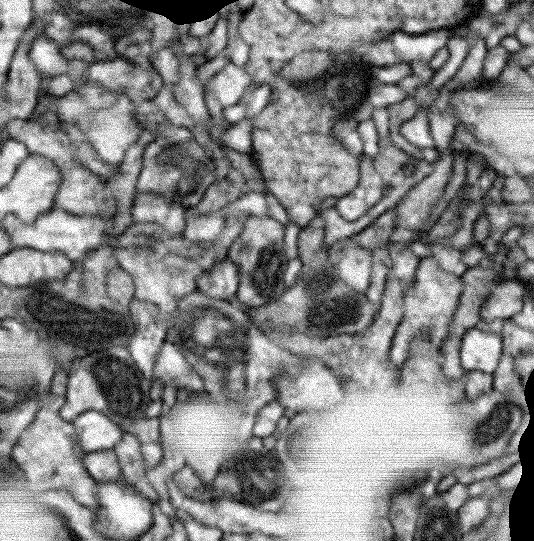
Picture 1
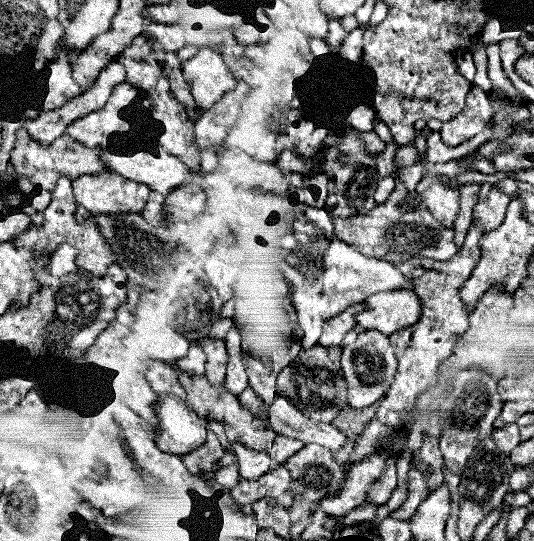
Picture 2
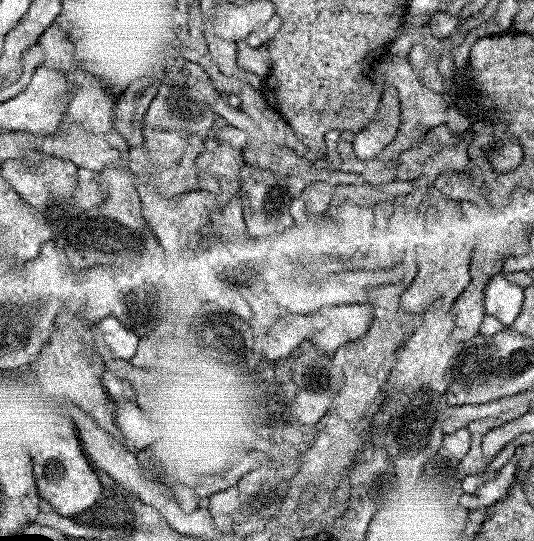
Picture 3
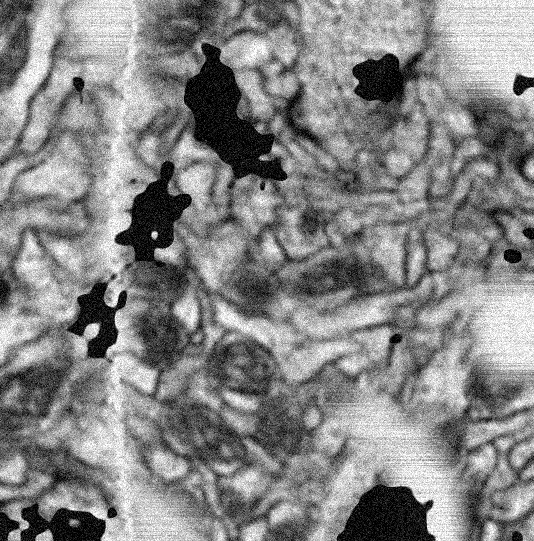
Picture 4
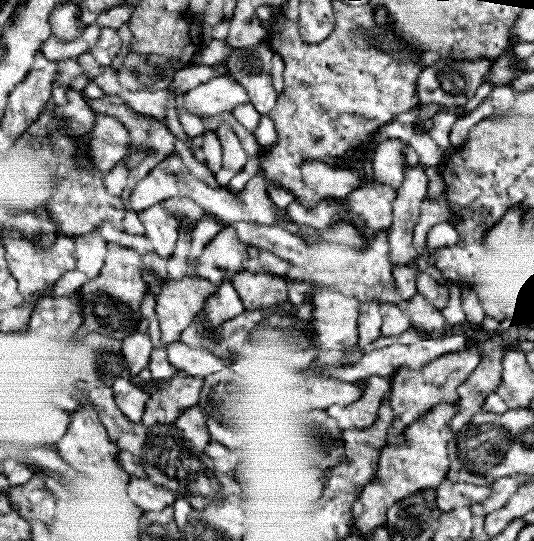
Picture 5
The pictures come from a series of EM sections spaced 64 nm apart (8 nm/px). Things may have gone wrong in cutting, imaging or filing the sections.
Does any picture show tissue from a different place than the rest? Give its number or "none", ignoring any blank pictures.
none

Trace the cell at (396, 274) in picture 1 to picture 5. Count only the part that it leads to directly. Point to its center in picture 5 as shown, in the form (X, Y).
(395, 323)

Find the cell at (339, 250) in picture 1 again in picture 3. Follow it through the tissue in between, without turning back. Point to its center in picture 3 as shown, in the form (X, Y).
(356, 225)

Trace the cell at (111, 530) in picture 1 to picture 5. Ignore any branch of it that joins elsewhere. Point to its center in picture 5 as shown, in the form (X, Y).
(146, 493)

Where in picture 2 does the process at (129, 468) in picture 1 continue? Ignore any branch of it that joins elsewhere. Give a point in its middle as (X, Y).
(195, 364)

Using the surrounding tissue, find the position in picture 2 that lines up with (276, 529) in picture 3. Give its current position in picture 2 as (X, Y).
(320, 513)

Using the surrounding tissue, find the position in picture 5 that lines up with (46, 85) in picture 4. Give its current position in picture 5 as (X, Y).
(25, 83)

